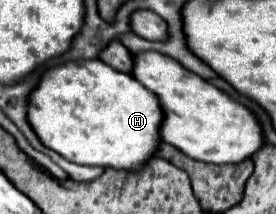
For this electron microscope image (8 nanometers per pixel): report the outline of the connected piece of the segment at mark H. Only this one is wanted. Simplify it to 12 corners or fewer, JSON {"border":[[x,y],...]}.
{"border":[[102,60],[48,68],[40,142],[74,164],[140,168],[162,110]]}

